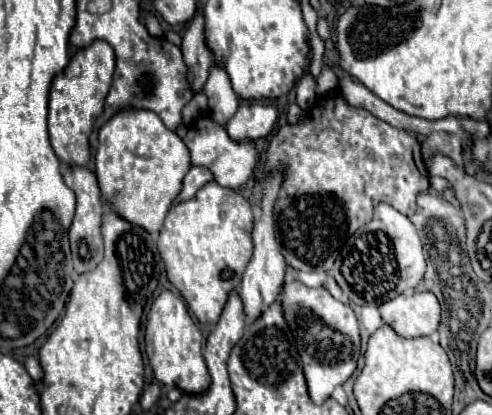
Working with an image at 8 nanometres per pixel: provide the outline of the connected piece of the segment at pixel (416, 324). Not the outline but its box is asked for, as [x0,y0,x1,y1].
[381,292,441,336]

